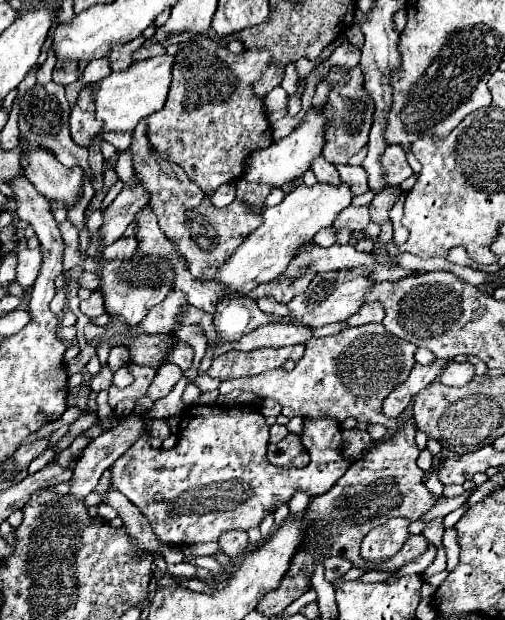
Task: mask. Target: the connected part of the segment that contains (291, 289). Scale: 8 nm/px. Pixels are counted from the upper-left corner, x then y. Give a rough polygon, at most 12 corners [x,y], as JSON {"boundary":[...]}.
{"boundary":[[278,276],[260,284],[244,298],[258,302],[272,296],[280,304],[288,304],[294,296],[308,288],[310,276],[288,280]]}

